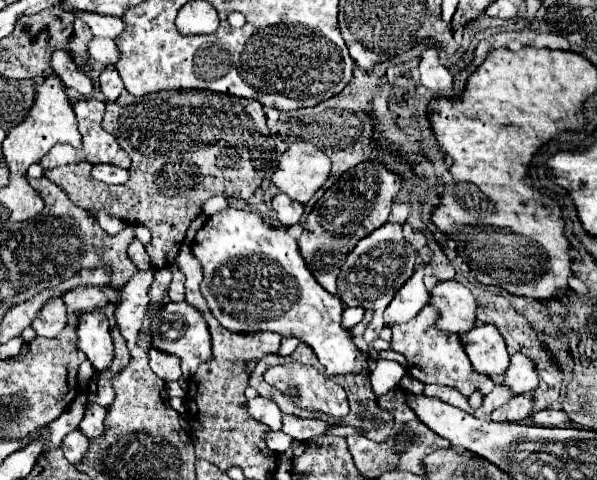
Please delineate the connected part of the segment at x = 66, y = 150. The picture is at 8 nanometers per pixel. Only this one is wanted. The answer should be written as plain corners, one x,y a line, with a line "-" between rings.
79,99
79,101
75,101
73,111
75,111
75,117
77,117
79,133
83,137
83,147
81,149
75,149
71,145
55,145
39,161
39,165
43,169
53,169
53,167
67,165
67,163
87,162
91,163
91,165
95,165
95,163
112,164
121,167
121,169
127,169
131,165
127,153
119,147
119,143
115,141
115,137
111,137
109,133
105,133
103,127
101,127
101,121
103,121
103,115
105,115
105,103
103,101
97,101
97,99

